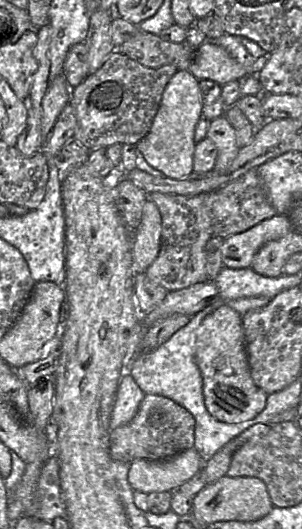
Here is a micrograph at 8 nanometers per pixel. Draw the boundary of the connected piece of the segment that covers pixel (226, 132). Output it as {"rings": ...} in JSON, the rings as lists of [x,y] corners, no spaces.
{"rings":[[[225,115],[209,121],[207,138],[211,139],[218,149],[213,171],[226,170],[236,158],[240,147],[236,142],[235,130]]]}

